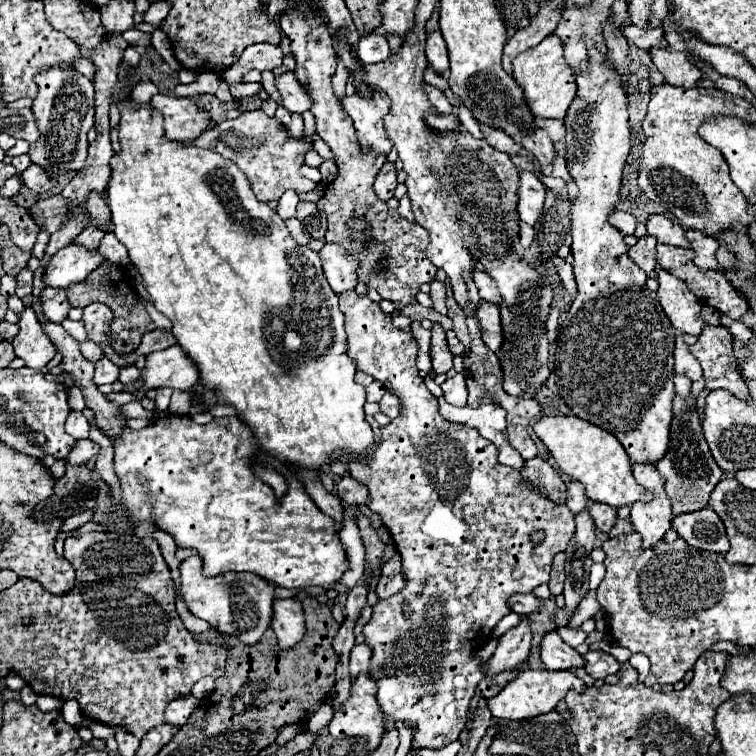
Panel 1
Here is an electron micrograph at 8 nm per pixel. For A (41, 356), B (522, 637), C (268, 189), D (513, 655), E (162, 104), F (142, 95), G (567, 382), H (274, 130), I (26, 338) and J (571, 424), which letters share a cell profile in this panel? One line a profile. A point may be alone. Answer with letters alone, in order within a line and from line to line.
A I
B D
C H
E
F
G
J

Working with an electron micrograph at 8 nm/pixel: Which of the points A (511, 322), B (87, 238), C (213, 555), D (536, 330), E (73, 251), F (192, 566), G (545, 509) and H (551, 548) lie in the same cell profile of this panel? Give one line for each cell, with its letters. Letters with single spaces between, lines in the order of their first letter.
A D
B
C
E
F
G H

